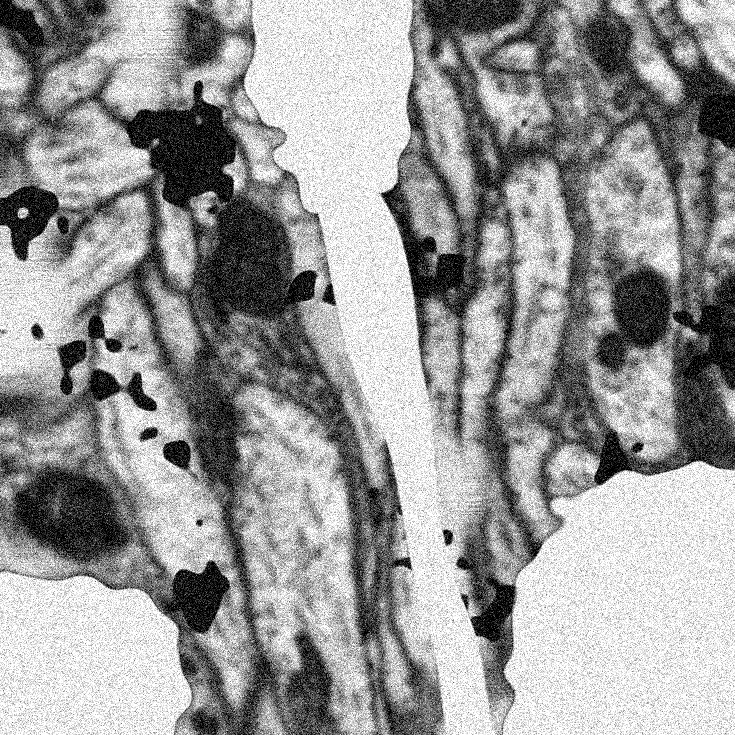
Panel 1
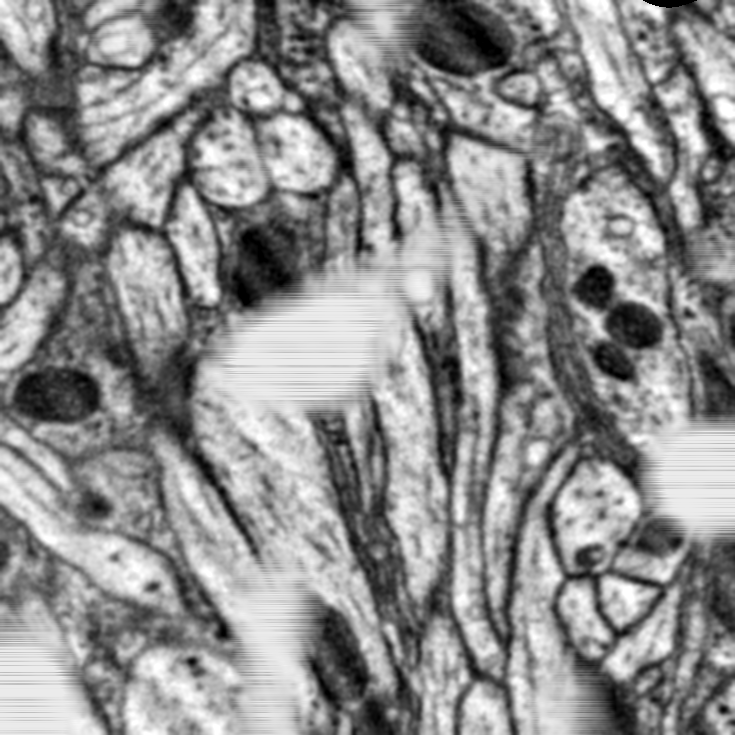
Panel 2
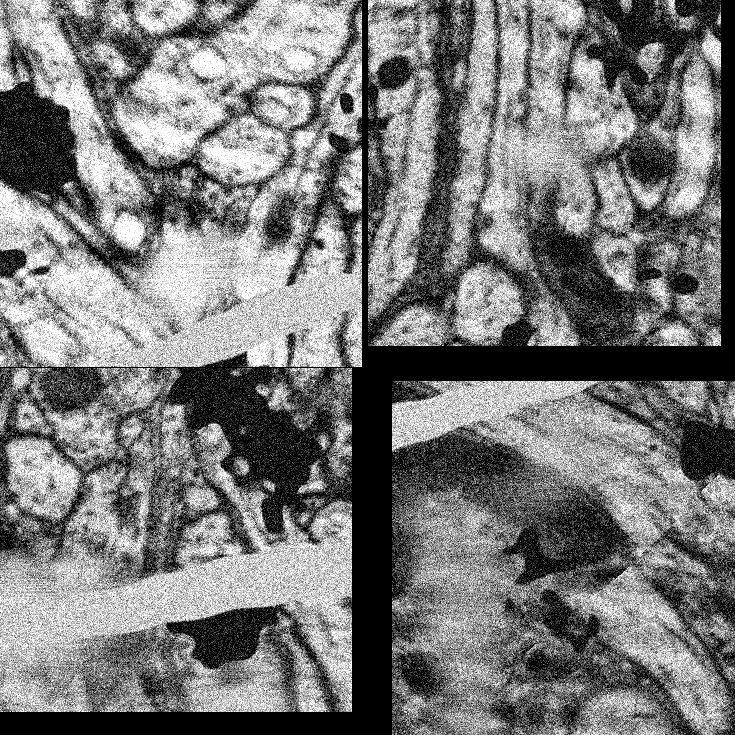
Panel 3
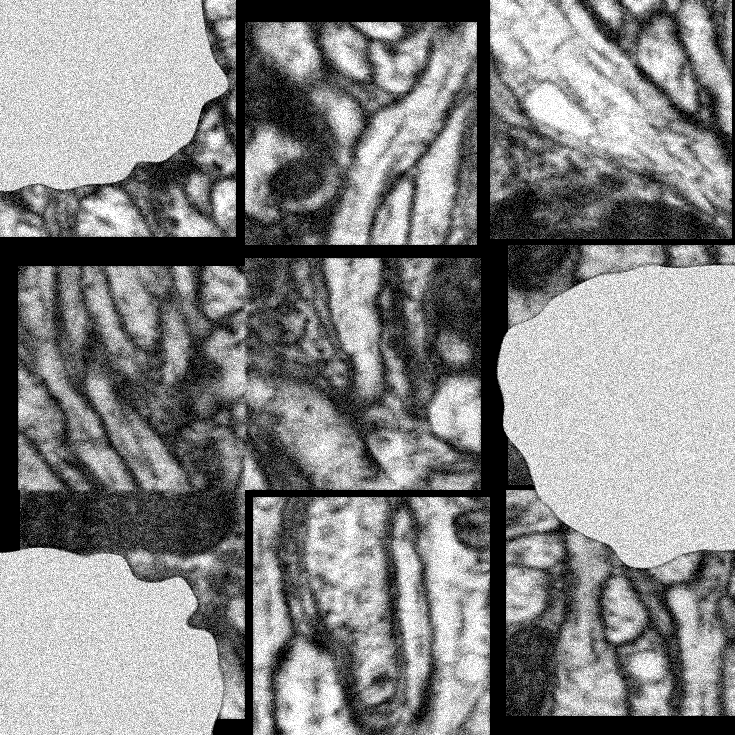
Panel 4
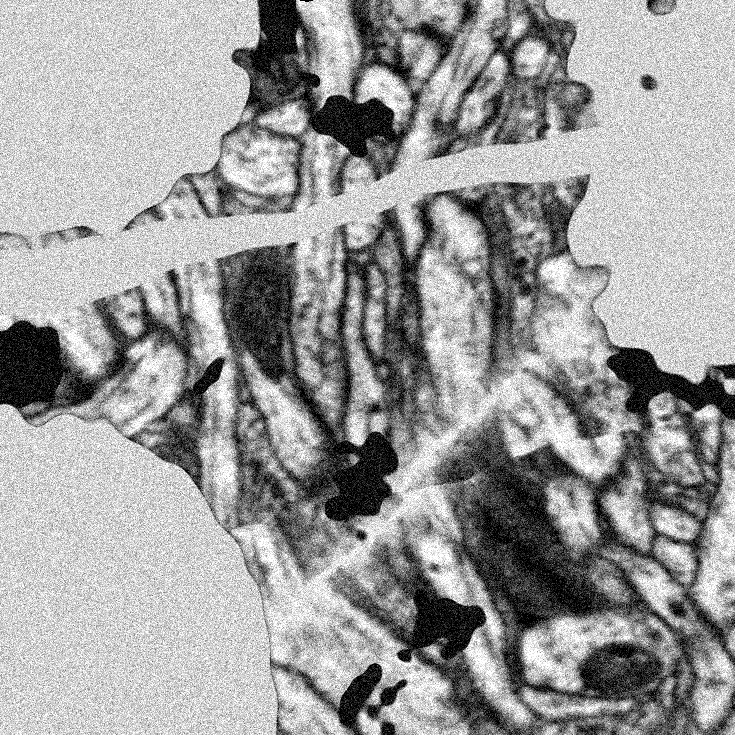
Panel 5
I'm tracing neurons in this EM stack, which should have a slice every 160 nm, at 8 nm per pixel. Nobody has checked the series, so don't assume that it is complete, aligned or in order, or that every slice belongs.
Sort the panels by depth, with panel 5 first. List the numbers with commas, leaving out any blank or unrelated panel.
5, 4, 3, 2, 1

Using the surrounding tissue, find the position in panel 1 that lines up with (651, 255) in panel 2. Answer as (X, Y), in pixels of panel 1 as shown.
(661, 229)

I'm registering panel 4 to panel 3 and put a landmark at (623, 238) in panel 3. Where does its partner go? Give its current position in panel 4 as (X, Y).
(371, 119)

